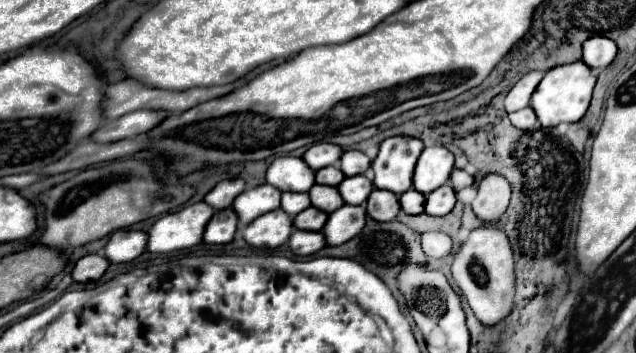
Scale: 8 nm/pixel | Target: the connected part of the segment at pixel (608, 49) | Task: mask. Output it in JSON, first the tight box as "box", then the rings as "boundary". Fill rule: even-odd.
{"box":[582,37,618,69],"boundary":[[[592,37],[584,43],[584,57],[582,61],[592,69],[606,69],[618,55],[618,47],[612,39]]]}

